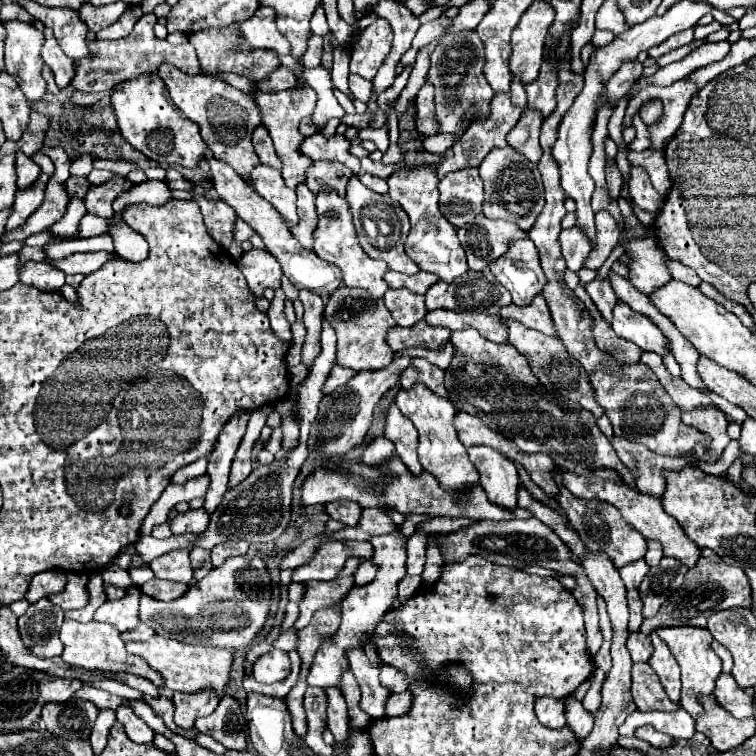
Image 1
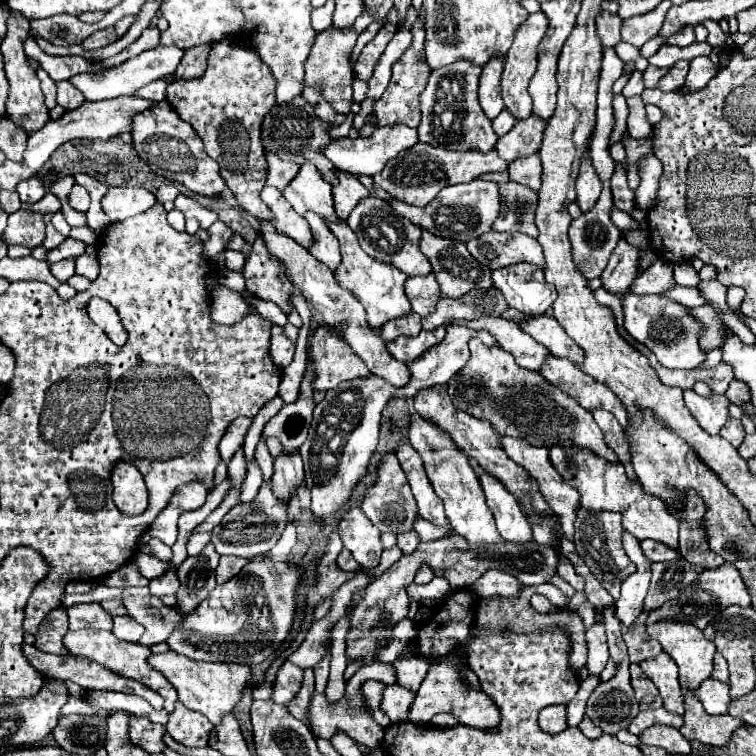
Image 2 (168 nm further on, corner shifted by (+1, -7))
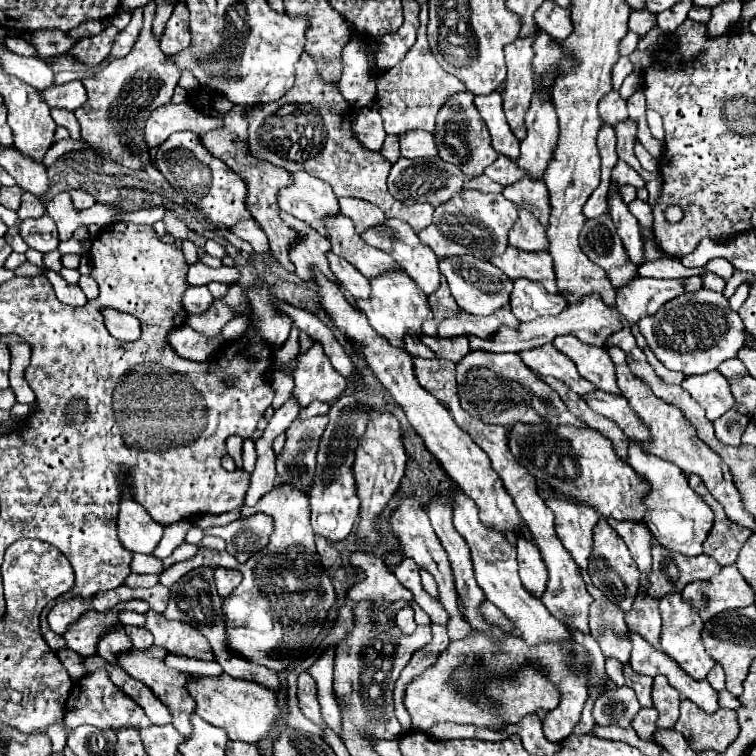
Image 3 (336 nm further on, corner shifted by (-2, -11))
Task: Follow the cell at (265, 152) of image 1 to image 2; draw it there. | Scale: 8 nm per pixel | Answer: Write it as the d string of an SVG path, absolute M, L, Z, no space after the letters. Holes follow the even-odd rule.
M265 153L265 159L269 163L269 175L267 175L267 185L283 191L299 173L299 165L291 163L291 161L281 161L277 155L273 153Z

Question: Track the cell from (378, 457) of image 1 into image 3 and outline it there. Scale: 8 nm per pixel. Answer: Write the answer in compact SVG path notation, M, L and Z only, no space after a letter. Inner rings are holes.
M404 497L404 499L398 503L398 507L394 509L394 515L388 517L388 529L390 529L390 533L396 537L398 545L400 545L402 551L404 551L404 555L406 555L406 557L412 557L412 559L418 563L418 567L424 567L424 569L428 569L428 571L434 575L434 579L436 579L436 583L438 583L438 593L440 593L438 599L440 599L440 603L444 605L444 609L448 611L448 615L450 615L450 621L448 621L450 641L458 641L458 639L466 637L472 627L470 627L470 623L466 623L466 619L464 619L464 617L460 615L460 611L458 611L456 591L454 591L454 581L452 581L452 569L450 569L448 555L446 555L446 551L442 549L442 545L440 545L440 541L438 541L438 537L436 537L436 533L434 533L434 529L432 529L432 525L430 525L430 519L428 519L426 511L422 509L422 505L420 505L414 497Z

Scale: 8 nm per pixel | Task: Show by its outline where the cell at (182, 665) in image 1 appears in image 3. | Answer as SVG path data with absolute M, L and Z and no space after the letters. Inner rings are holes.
M226 673L218 677L194 677L188 681L186 689L196 701L196 715L202 717L206 723L224 729L230 739L256 743L268 733L270 725L280 715L280 709L276 705L276 693L272 689L254 681L234 679Z

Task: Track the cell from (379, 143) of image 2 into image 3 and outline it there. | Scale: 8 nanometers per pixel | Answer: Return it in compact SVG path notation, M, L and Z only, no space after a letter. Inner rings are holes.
M406 131L406 133L400 133L400 135L402 135L402 139L398 139L400 157L416 159L416 157L434 157L438 153L432 133Z

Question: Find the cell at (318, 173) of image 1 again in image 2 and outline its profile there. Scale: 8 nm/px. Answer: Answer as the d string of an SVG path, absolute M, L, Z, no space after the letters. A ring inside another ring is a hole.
M343 173L343 179L339 179L339 183L333 187L333 199L335 199L335 213L347 221L349 213L357 207L357 203L361 199L365 199L369 195L369 191L353 177Z

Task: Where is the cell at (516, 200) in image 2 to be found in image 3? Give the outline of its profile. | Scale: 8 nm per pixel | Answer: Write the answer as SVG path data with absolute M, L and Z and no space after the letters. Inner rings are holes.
M518 207L518 223L510 229L510 245L522 251L546 251L548 239L538 219L524 207Z

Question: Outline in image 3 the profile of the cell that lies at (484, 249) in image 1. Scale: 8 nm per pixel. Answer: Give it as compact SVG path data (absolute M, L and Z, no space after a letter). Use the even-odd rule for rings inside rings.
M506 247L506 251L498 257L490 257L490 263L502 269L510 279L516 277L528 277L532 281L544 283L546 291L558 293L556 291L556 281L554 281L554 269L552 269L552 259L546 251L530 253L530 251L518 251L516 247Z

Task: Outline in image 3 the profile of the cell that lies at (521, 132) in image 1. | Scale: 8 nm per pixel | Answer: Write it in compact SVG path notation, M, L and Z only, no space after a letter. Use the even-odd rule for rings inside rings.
M524 175L518 183L504 187L502 195L506 199L510 199L512 203L532 211L542 225L548 225L550 203L548 203L548 189L542 179L526 179L526 175Z

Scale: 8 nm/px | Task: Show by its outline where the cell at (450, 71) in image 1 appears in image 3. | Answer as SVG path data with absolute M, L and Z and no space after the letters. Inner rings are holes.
M470 91L450 95L450 99L440 107L434 141L438 147L438 157L458 165L468 177L480 175L498 157L494 147L490 147L490 133L486 131L486 123L482 123L482 117L474 107L474 95Z

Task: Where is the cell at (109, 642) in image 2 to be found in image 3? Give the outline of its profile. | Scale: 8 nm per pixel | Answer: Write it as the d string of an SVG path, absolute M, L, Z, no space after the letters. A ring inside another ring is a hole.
M150 647L148 649L130 649L130 651L120 651L116 655L116 661L118 665L134 679L146 683L146 687L150 687L168 707L170 707L170 713L172 713L172 725L178 727L178 731L188 737L190 731L192 731L192 725L190 725L190 713L194 711L194 699L188 695L188 691L184 689L186 687L186 675L176 671L176 669L168 669L164 665L164 655L166 655L166 649L158 649L158 647Z

